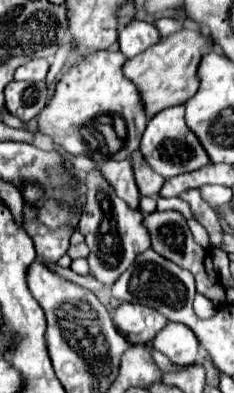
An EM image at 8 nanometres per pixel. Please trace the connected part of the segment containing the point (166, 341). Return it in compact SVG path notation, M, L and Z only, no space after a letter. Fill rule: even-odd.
M168 323L152 339L152 347L178 365L192 365L198 357L198 339L182 323Z

